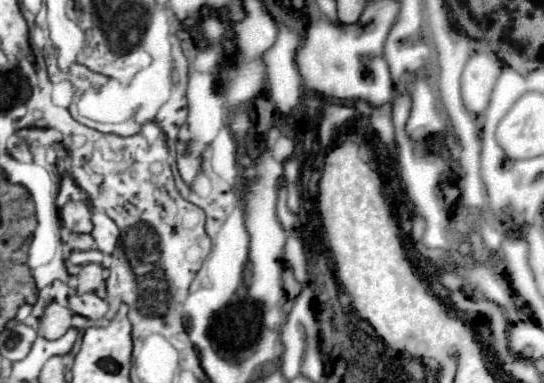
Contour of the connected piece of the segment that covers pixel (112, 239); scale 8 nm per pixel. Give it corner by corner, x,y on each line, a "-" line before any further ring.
94,212
92,214
92,222
94,222
92,238
96,240
96,248
106,252
106,254
112,254
116,244
118,244
118,236
120,236
118,226
104,212

